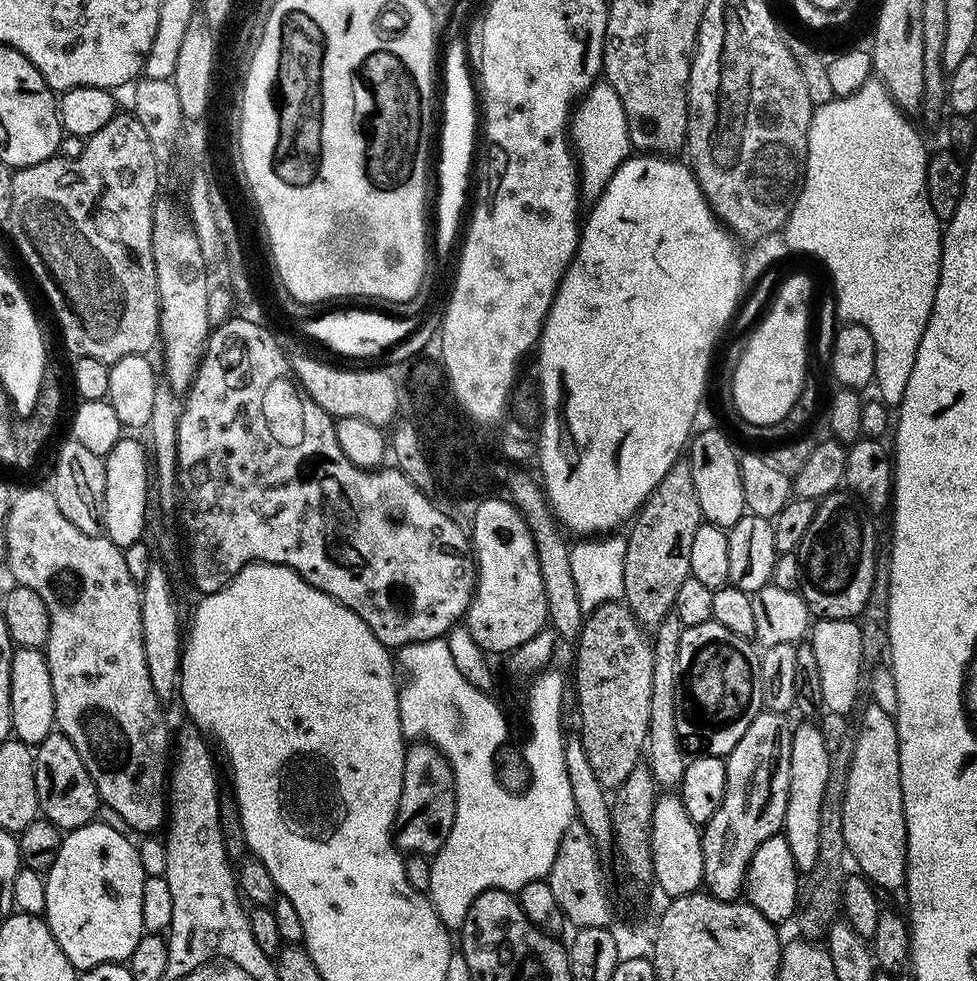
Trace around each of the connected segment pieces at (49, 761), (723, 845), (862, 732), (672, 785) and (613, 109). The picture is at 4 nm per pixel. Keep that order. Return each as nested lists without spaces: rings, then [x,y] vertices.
[[[53,730],[49,736],[42,738],[42,742],[35,745],[32,765],[43,819],[62,830],[81,828],[97,819],[102,801],[96,783],[90,778],[78,750],[74,750],[74,742],[70,742],[68,736]]]
[[[762,710],[754,718],[754,722],[750,722],[750,727],[746,730],[746,734],[742,734],[738,746],[734,746],[734,750],[730,750],[730,754],[726,758],[726,790],[724,797],[714,814],[714,818],[710,818],[708,823],[703,825],[700,837],[702,870],[704,871],[703,887],[709,896],[719,900],[740,900],[744,892],[744,879],[748,873],[750,862],[754,858],[754,850],[758,850],[758,846],[762,846],[762,842],[766,842],[766,838],[777,835],[783,829],[784,819],[786,818],[786,802],[788,801],[788,791],[790,790],[790,746],[792,745],[792,729],[794,727],[793,721],[790,722],[788,719],[789,717],[783,712]]]
[[[867,703],[866,708],[862,714],[860,720],[860,726],[858,728],[858,734],[854,736],[854,757],[852,757],[852,766],[850,766],[850,772],[847,776],[847,786],[843,798],[843,810],[842,810],[842,824],[844,832],[844,840],[846,851],[849,857],[854,858],[857,868],[868,880],[873,887],[880,889],[881,891],[896,892],[903,889],[905,883],[905,866],[906,866],[906,826],[905,826],[905,812],[902,806],[902,786],[901,786],[901,762],[898,759],[898,738],[897,738],[897,726],[895,717],[884,711],[882,711],[878,705],[873,703]]]
[[[674,614],[657,624],[652,640],[654,654],[654,678],[650,690],[650,722],[648,723],[648,743],[646,745],[646,763],[657,785],[664,790],[679,789],[688,760],[680,749],[682,737],[676,731],[676,687],[678,686],[678,646],[684,633],[684,625]]]
[[[597,82],[577,103],[570,121],[570,139],[578,161],[583,199],[595,201],[604,192],[614,170],[630,155],[628,123],[622,110],[622,98],[606,82]]]

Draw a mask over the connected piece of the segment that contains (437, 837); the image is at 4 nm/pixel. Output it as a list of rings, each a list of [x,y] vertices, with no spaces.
[[[412,742],[404,753],[402,794],[396,811],[394,843],[401,853],[416,853],[429,858],[442,850],[456,813],[456,787],[448,760],[434,745]]]

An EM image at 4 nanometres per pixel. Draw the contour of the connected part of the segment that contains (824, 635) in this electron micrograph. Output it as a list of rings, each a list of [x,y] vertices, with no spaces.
[[[817,619],[810,628],[810,645],[818,662],[822,686],[822,704],[827,711],[847,717],[856,704],[856,695],[862,690],[860,668],[865,667],[862,656],[862,634],[856,620]]]

